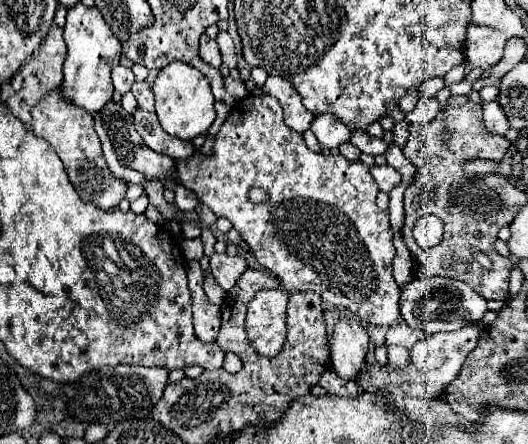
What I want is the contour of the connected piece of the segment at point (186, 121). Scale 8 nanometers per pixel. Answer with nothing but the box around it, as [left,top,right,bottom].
[152,61,216,141]

